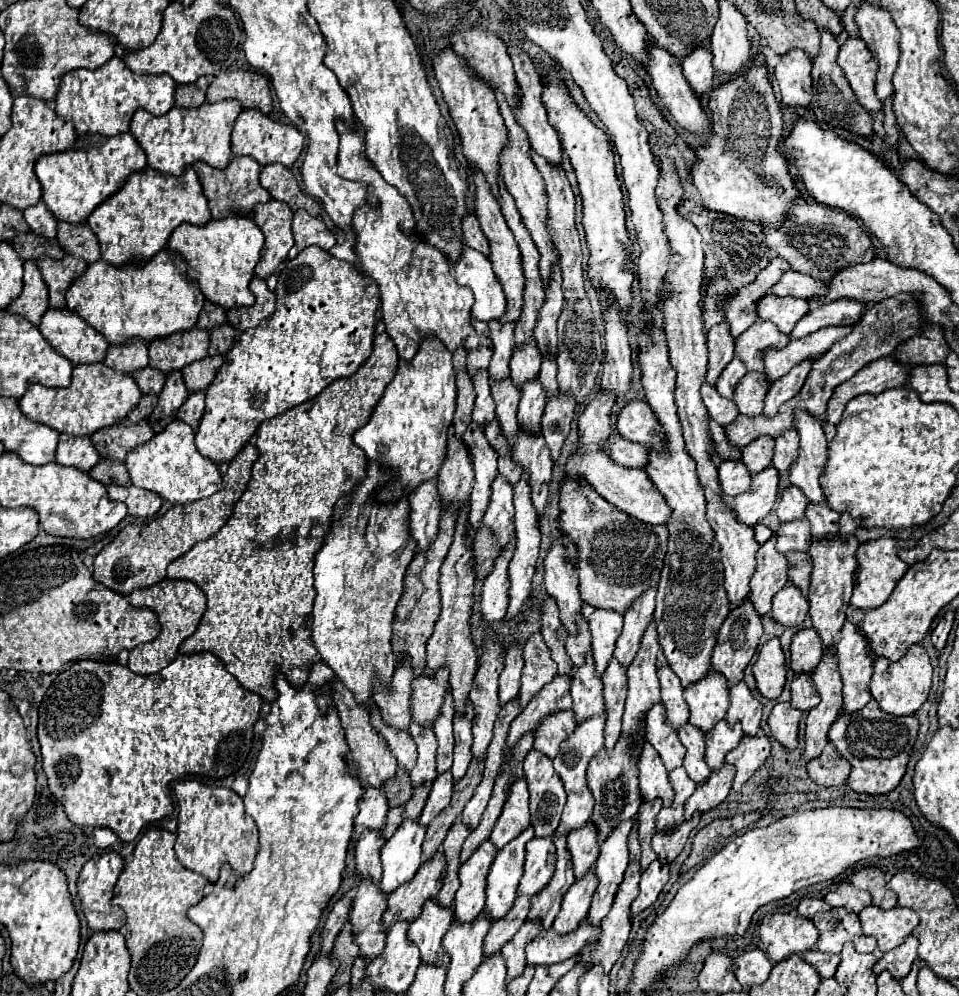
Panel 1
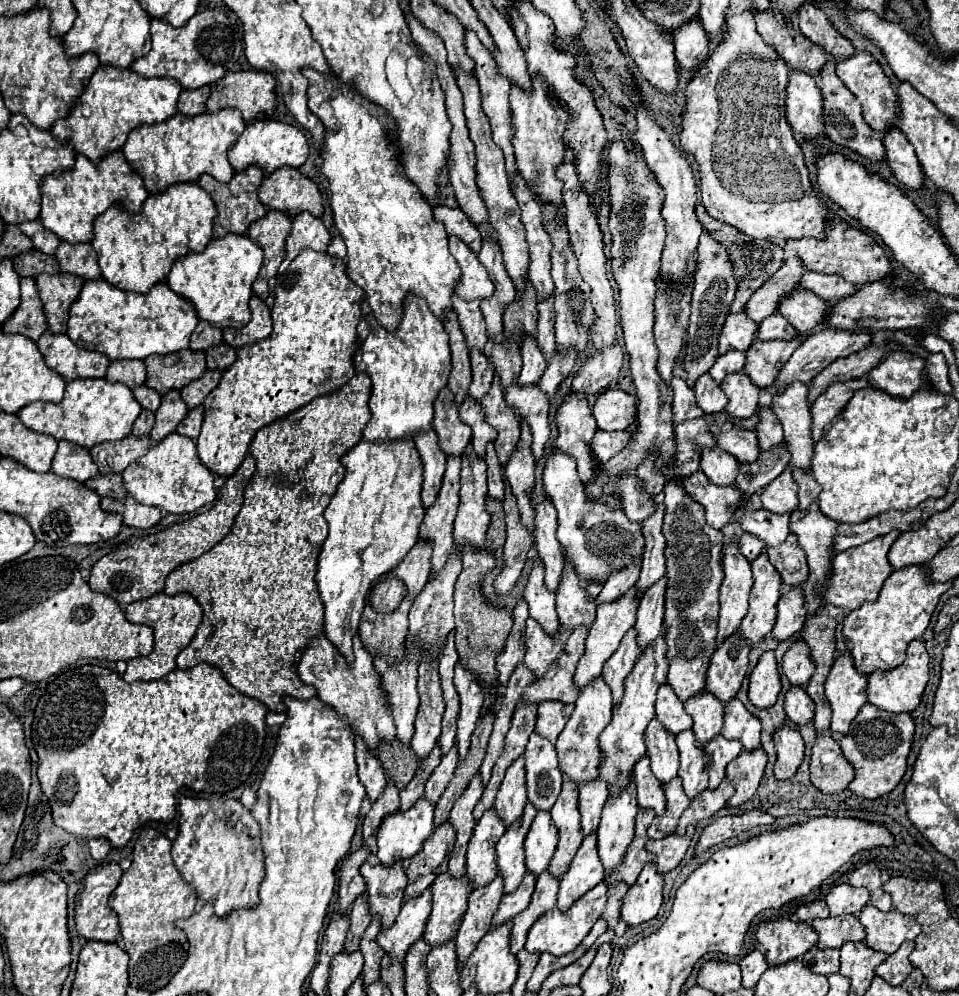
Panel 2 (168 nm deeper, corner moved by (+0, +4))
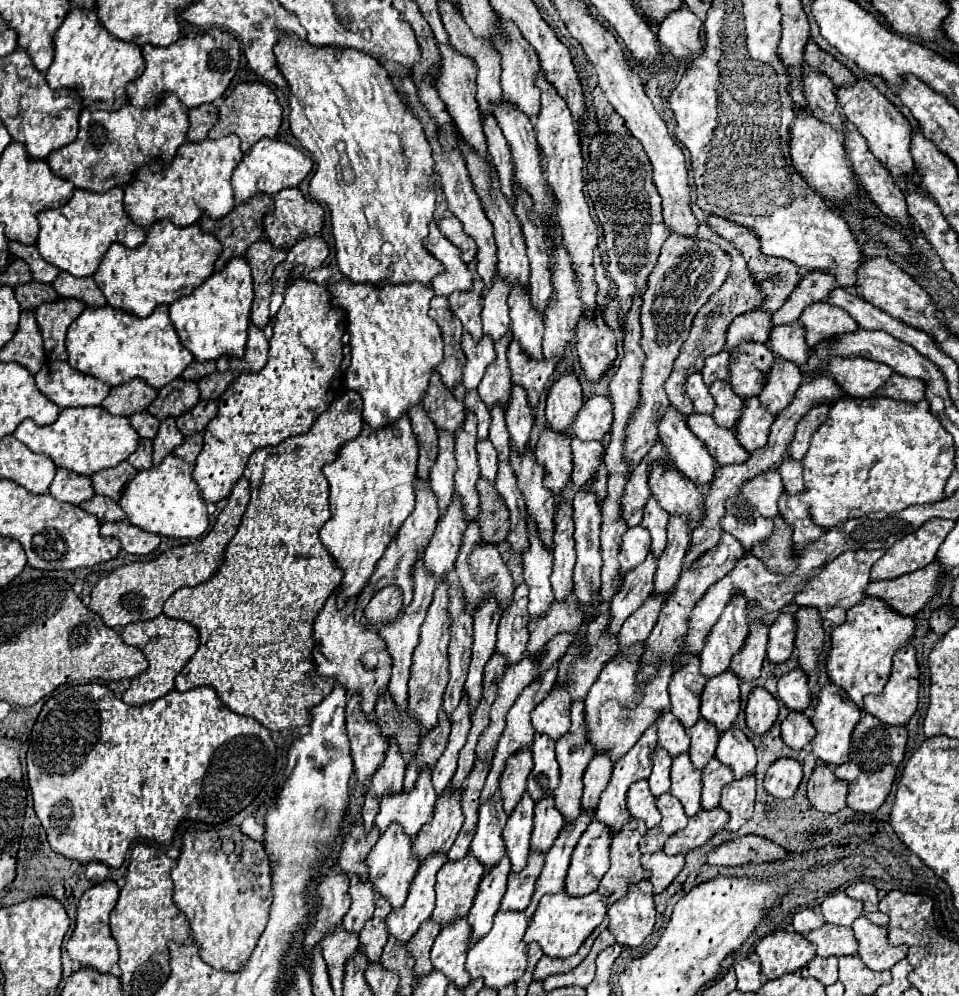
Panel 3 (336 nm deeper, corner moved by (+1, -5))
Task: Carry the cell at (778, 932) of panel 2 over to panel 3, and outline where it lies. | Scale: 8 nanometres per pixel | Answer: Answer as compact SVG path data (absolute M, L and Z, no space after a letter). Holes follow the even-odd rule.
M777 931L765 935L757 943L755 951L761 959L761 971L769 979L777 979L785 973L793 973L815 957L815 949L813 945L809 945L805 937L789 931Z

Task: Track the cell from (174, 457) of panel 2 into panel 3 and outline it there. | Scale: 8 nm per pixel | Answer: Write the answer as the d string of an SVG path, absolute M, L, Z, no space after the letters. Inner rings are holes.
M173 453L169 457L165 457L161 461L161 465L153 465L151 469L139 471L135 475L135 479L125 487L125 493L119 499L121 509L125 511L127 519L133 521L133 525L151 531L151 533L159 533L165 537L175 537L175 539L197 539L201 537L207 527L209 527L209 515L207 515L207 505L197 489L197 483L191 479L191 465L177 459Z

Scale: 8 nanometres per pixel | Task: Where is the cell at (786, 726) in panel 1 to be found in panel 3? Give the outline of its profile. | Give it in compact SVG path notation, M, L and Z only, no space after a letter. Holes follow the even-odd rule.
M781 757L769 767L765 775L765 789L773 797L787 799L797 791L801 779L803 779L801 763L791 757Z

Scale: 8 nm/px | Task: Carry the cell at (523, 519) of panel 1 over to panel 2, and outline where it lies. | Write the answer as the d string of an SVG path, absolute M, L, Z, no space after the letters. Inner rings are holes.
M522 420L520 428L522 428L522 434L516 442L516 450L510 454L510 460L506 462L506 478L512 486L512 494L518 500L522 522L532 532L534 512L532 512L532 504L526 492L534 488L534 456L530 450L530 426Z

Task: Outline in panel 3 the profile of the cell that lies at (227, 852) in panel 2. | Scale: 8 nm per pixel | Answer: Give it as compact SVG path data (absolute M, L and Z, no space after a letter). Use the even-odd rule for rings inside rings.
M237 825L209 827L209 829L187 829L183 833L183 847L177 865L171 869L171 879L175 885L173 901L187 915L193 931L193 939L201 947L201 957L215 969L237 971L251 955L257 939L265 931L269 919L269 905L273 901L271 893L271 867L265 849L259 841L241 833Z

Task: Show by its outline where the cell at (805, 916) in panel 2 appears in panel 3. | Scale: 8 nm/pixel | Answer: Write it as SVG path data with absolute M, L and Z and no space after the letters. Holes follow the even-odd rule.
M803 909L803 911L795 913L795 917L793 917L793 929L801 935L807 935L809 931L819 929L823 923L825 923L823 915L815 909Z

